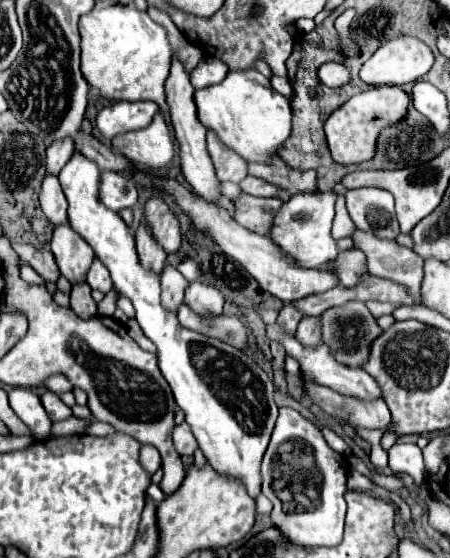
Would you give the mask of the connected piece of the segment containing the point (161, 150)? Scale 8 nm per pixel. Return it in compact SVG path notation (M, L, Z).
M161 114L155 116L147 128L119 134L111 140L111 144L133 164L151 170L167 166L175 154L173 136Z

